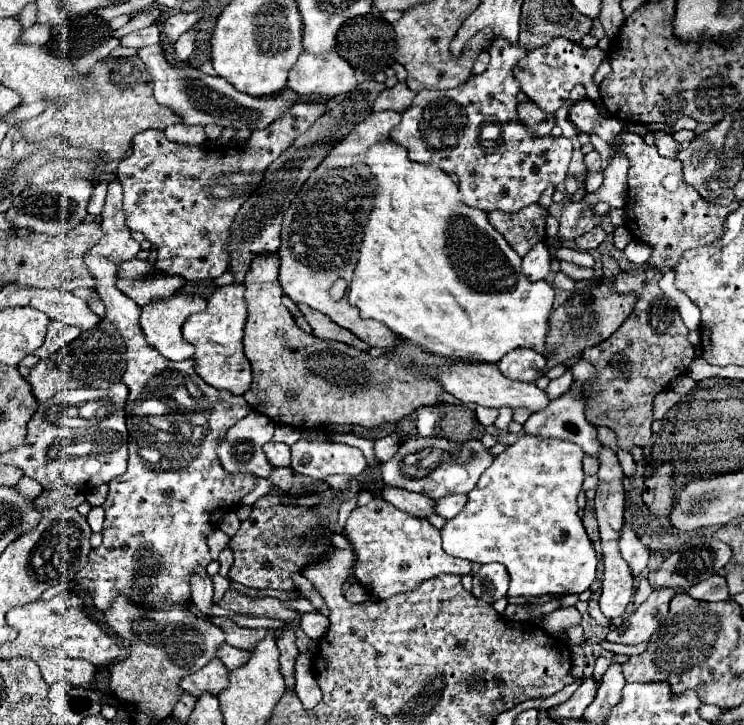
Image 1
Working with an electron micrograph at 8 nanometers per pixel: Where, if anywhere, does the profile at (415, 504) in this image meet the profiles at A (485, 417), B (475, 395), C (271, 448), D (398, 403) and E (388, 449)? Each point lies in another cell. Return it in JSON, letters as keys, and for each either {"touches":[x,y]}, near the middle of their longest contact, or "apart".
{"A":"apart","B":"apart","C":"apart","D":"apart","E":"apart"}

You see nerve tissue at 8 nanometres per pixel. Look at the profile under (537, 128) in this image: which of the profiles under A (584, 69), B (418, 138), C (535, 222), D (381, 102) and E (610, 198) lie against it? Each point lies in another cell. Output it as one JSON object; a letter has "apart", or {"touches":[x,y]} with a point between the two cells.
{"A":{"touches":[541,108]},"B":{"touches":[526,127]},"C":"apart","D":"apart","E":"apart"}

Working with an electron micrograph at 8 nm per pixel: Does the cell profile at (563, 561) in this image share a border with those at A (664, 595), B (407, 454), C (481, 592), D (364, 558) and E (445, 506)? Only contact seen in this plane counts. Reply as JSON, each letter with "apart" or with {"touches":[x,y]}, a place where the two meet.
{"A":"apart","B":{"touches":[480,475]},"C":{"touches":[507,572]},"D":{"touches":[448,553]},"E":{"touches":[461,510]}}

